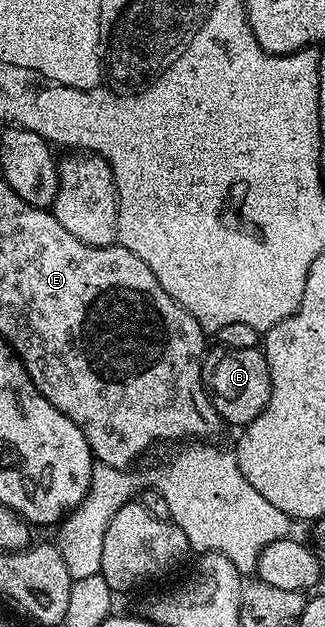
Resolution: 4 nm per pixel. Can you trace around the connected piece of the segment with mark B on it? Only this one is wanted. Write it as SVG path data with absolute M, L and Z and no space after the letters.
M215 347L207 349L202 366L204 389L208 392L208 397L212 399L214 410L220 415L225 425L243 426L254 422L254 418L262 414L272 389L270 370L263 351L259 347L246 350Z

